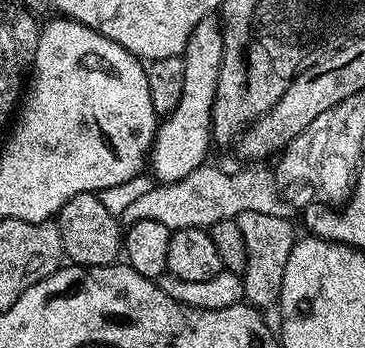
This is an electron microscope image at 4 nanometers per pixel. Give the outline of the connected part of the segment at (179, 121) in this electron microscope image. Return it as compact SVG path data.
M210 17L199 21L191 33L185 46L184 61L186 77L183 80L183 93L173 112L160 120L157 136L153 139L152 148L147 156L148 166L153 166L153 175L158 184L174 183L182 179L206 162L205 154L211 148L211 132L213 130L213 102L217 99L217 78L223 61L223 37L221 36L222 24L216 18Z

